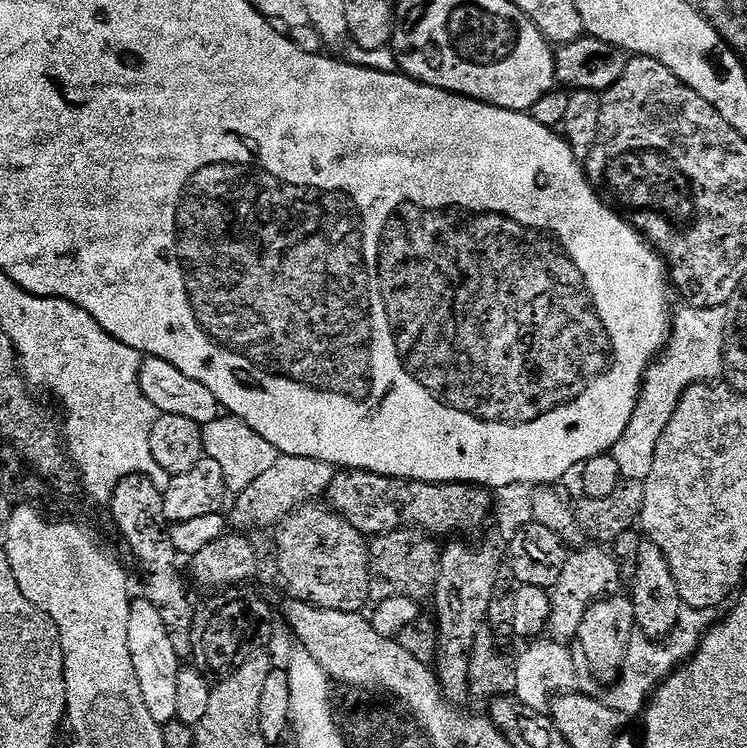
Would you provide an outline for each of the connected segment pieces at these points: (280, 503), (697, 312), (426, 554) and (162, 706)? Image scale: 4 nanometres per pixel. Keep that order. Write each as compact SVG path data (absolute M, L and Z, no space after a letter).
M280 454L277 458L277 462L274 466L269 468L268 471L264 471L263 475L259 475L254 482L250 483L242 490L236 497L231 505L232 508L232 520L230 516L230 524L236 530L248 530L244 528L268 528L279 525L280 521L285 520L294 510L301 508L303 504L311 504L319 501L321 497L325 495L330 486L330 482L334 482L338 468L337 465L330 462L322 462L318 458L302 458L301 456L286 456Z
M684 304L675 309L672 317L672 334L668 347L648 366L640 397L636 400L634 414L622 432L622 438L613 446L610 455L618 462L621 477L626 480L643 481L654 467L654 454L658 442L674 418L680 399L695 384L716 382L725 375L724 335L728 329L728 310L722 308L699 308Z
M399 528L393 532L383 532L369 543L368 573L372 579L370 593L373 601L379 602L395 596L408 596L411 600L424 602L436 590L440 573L441 545L423 528Z
M146 598L132 600L130 610L130 658L138 674L138 686L142 686L142 699L150 709L150 715L158 725L166 725L176 719L178 710L178 674L182 667L182 658L170 643L170 634L166 634L166 625L158 610Z

